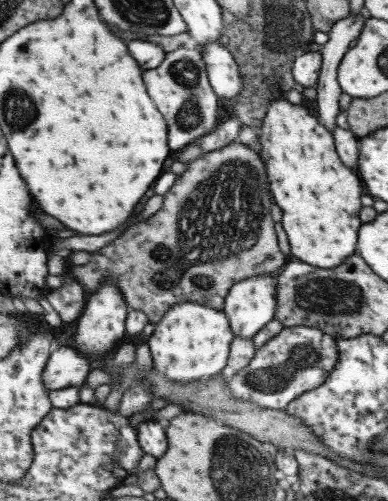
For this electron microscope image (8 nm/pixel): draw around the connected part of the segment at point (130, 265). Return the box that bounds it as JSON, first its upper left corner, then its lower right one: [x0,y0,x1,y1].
[67,141,287,324]

